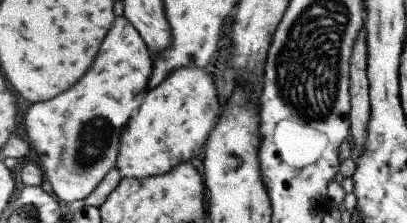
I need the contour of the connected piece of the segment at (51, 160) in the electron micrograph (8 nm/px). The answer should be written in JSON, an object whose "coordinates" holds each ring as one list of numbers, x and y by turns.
{"coordinates":[[123,16,115,17,112,27,100,44,100,50,92,66,84,72,84,75,61,94,46,101,32,103,28,107,24,116,28,146,38,155,44,180,48,181,52,192,60,202,69,204,76,200,83,200,96,188,104,175,114,168,119,148,119,135,125,128,128,118,138,111,142,98,146,95,152,62,152,56,144,40,132,28,130,22]]}

